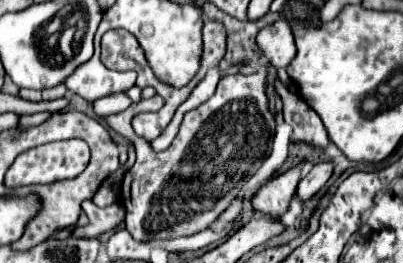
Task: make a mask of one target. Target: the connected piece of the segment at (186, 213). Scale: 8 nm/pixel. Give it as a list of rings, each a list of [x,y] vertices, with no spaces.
[[[262,64],[258,72],[250,76],[240,74],[228,74],[218,82],[218,88],[212,98],[208,98],[198,108],[184,114],[182,126],[170,148],[164,152],[154,152],[144,138],[136,136],[130,120],[140,112],[158,111],[164,105],[162,96],[152,96],[148,100],[142,100],[138,104],[130,104],[124,112],[112,114],[106,118],[108,126],[114,128],[120,136],[128,138],[136,146],[136,164],[124,174],[122,180],[122,206],[126,210],[124,226],[132,234],[134,240],[172,240],[180,236],[192,236],[196,232],[206,230],[236,198],[236,192],[240,188],[240,182],[254,176],[256,170],[262,166],[262,162],[272,152],[272,138],[274,138],[274,114],[268,108],[268,64]]]

